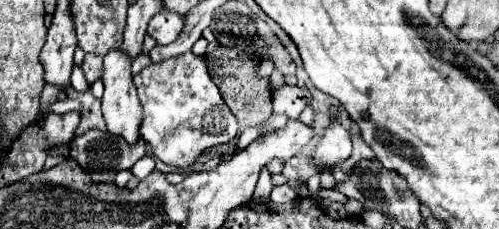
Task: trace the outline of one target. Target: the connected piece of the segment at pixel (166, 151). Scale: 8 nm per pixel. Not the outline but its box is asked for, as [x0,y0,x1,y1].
[133,51,239,169]

